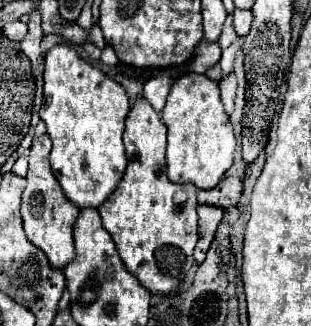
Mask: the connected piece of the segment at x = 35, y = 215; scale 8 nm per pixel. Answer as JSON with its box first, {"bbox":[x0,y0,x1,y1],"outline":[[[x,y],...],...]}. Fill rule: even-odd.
{"bbox":[21,135,79,269],"outline":[[[43,135],[39,141],[35,141],[29,149],[29,171],[27,171],[27,187],[23,191],[23,203],[21,203],[21,217],[23,217],[23,229],[27,233],[27,239],[39,247],[53,269],[63,269],[75,255],[73,247],[73,225],[79,217],[77,205],[73,205],[59,181],[55,179],[51,165],[49,165],[49,153],[51,153],[51,139],[49,135]]]}

